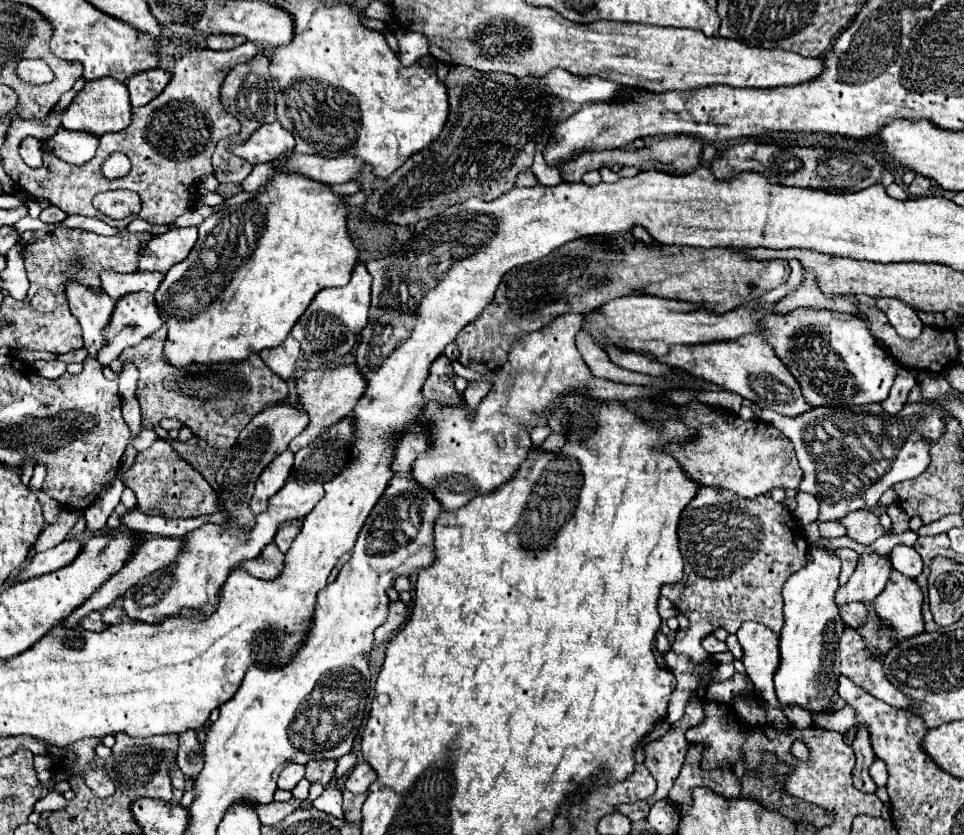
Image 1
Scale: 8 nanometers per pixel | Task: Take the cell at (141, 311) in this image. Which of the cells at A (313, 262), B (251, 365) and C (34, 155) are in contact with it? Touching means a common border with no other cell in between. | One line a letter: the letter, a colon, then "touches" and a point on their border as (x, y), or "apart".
A: touches (158, 308)
B: touches (144, 338)
C: apart

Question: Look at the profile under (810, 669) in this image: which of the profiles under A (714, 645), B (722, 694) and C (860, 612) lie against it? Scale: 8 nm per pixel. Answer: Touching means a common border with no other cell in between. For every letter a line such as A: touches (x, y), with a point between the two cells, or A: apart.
A: apart
B: apart
C: touches (841, 617)

